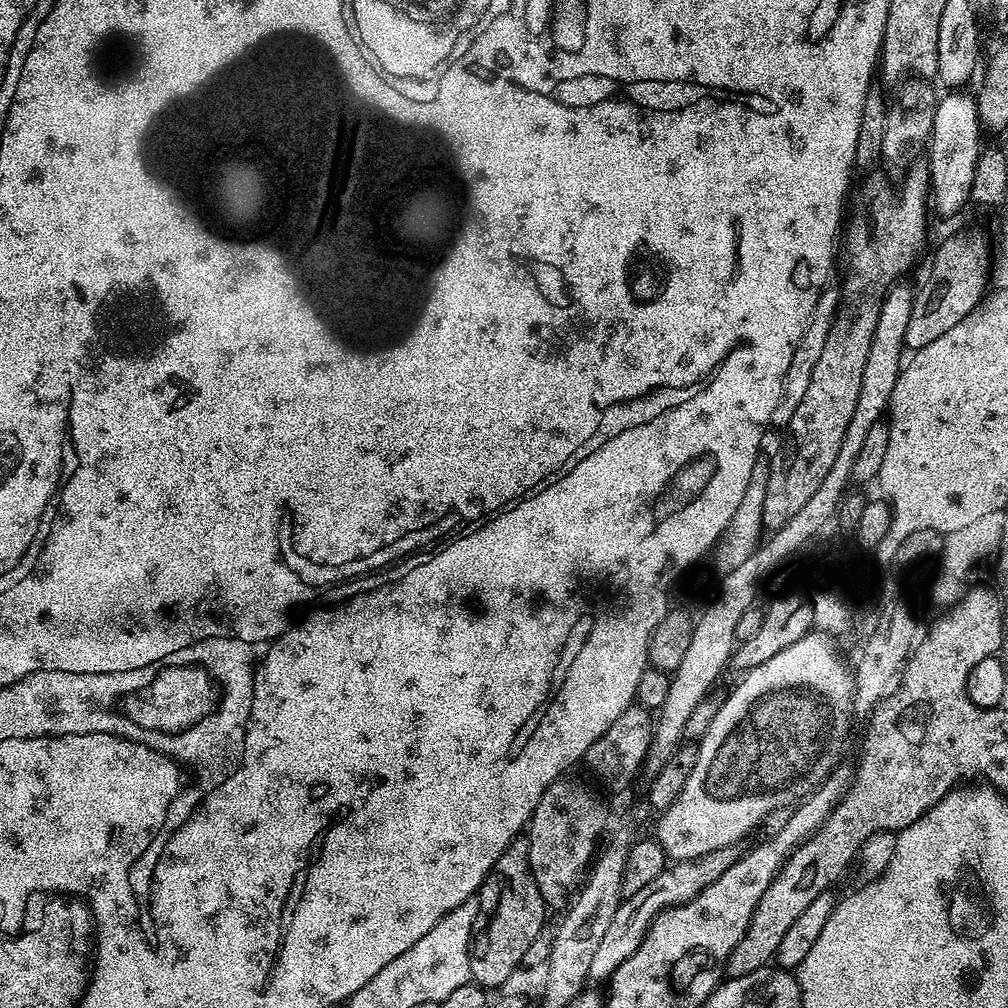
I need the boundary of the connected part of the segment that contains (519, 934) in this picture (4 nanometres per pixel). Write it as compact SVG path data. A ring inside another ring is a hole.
M511 851L500 855L479 890L480 913L468 953L472 980L485 990L496 990L506 982L506 978L520 967L522 954L529 949L530 942L534 942L546 928L546 905L538 890L538 882L534 882L534 874L527 870L512 872L512 855Z

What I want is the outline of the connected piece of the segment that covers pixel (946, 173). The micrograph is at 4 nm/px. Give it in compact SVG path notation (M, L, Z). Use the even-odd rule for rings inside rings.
M948 90L941 95L933 110L933 128L926 141L928 157L928 179L930 200L944 216L952 216L965 203L969 203L974 182L974 170L982 151L980 144L979 111L976 109L976 96L968 90Z

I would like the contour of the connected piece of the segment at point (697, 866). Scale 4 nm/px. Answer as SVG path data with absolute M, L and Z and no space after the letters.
M736 846L728 848L718 848L713 852L707 852L704 856L697 857L696 860L681 860L672 862L665 867L662 874L658 874L658 878L654 878L654 882L650 882L650 886L646 886L642 890L638 890L633 896L624 898L618 906L617 914L611 919L610 926L607 927L606 934L603 935L602 942L599 943L598 950L595 951L594 960L590 965L588 980L596 982L607 982L611 980L614 970L618 968L626 960L630 958L630 954L634 954L634 950L638 950L638 946L642 942L642 938L648 933L648 926L658 913L664 911L665 908L673 908L675 904L685 904L688 900L704 890L706 886L713 884L719 876L734 863L739 860L742 855L741 849Z

